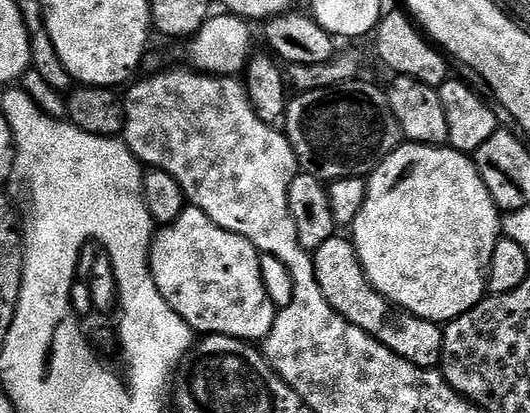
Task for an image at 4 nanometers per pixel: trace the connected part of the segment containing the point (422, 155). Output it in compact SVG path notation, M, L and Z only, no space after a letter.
M401 143L393 152L385 154L376 169L368 174L363 205L359 207L359 213L355 215L351 226L351 240L371 287L375 287L375 291L379 291L379 295L383 295L391 304L411 315L422 317L428 321L448 323L454 321L459 315L471 311L486 296L487 270L491 255L495 251L495 243L499 240L502 229L502 214L499 212L497 204L491 199L491 191L487 191L472 156L463 154L452 147Z

